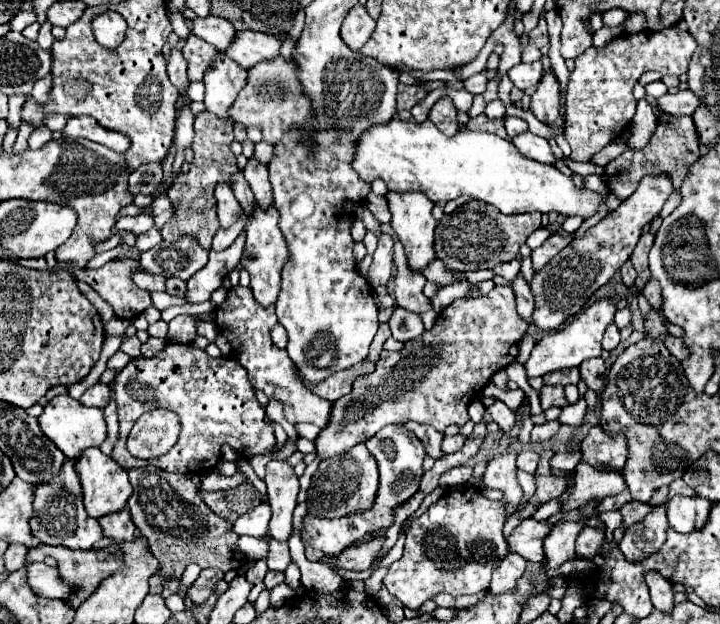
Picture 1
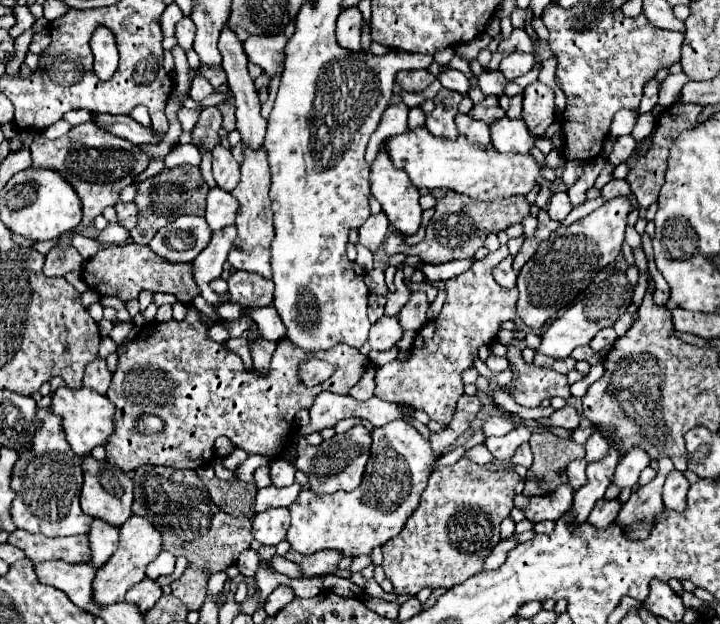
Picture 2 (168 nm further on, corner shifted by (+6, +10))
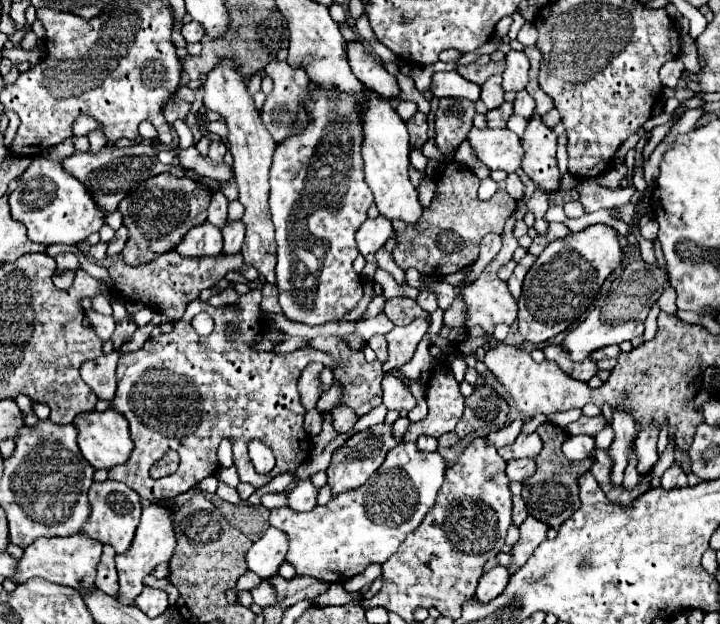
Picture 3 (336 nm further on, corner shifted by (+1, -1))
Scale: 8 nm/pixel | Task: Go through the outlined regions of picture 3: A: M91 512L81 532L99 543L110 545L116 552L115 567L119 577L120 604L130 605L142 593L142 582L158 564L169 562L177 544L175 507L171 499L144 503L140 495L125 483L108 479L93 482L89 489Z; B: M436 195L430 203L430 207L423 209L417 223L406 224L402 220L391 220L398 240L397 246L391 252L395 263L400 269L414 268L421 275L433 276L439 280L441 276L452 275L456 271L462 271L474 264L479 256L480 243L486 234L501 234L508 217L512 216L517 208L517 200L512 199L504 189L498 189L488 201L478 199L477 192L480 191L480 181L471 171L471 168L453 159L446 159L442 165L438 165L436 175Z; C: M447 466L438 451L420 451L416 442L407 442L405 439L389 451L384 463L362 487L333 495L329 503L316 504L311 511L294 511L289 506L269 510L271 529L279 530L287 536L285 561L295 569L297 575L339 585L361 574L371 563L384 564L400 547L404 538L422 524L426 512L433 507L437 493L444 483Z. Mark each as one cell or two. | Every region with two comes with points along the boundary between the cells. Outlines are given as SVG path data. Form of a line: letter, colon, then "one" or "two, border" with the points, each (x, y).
A: two, border (144, 503), (139, 523), (135, 528), (129, 548), (116, 554)
B: one
C: one

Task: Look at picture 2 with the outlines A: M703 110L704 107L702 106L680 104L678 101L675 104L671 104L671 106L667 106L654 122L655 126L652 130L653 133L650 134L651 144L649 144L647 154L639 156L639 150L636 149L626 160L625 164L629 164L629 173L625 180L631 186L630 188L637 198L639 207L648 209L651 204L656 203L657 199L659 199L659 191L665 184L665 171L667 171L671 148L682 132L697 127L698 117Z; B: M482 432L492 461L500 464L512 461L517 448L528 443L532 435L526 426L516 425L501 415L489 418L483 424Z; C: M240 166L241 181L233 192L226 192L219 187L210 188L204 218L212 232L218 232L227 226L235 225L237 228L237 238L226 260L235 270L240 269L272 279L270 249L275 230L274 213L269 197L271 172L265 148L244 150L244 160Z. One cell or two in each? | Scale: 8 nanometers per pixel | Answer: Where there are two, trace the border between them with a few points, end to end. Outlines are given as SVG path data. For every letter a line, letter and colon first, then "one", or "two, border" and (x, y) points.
A: one
B: two, border (516, 426), (503, 435), (490, 435), (486, 439)
C: two, border (230, 194), (238, 201), (239, 205), (235, 224)

